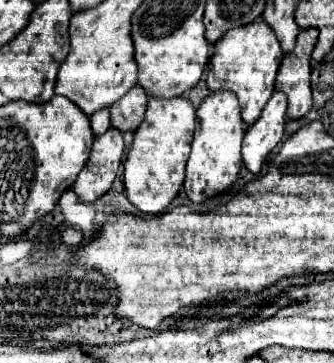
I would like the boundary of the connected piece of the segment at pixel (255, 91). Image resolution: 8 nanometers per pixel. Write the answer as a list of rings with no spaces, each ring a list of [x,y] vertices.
[[[258,21],[252,25],[230,29],[214,45],[214,53],[208,63],[206,85],[210,91],[232,91],[240,101],[242,121],[246,125],[252,125],[260,117],[264,105],[268,103],[268,97],[274,93],[274,79],[282,57],[284,53],[280,49],[280,43],[266,23]]]

